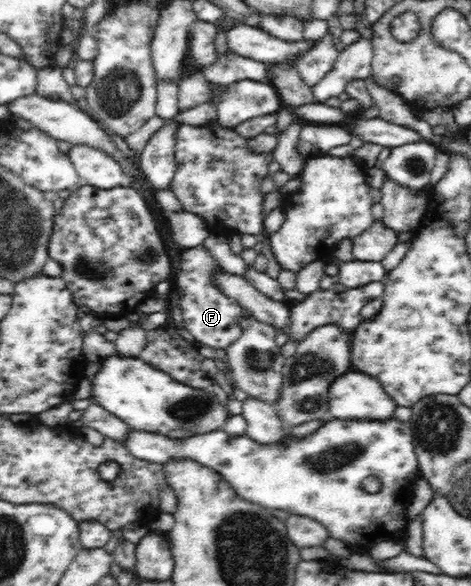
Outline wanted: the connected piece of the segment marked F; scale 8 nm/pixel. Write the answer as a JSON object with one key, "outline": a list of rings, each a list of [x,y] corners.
{"outline":[[[203,245],[182,248],[181,260],[177,272],[174,274],[175,287],[180,291],[183,327],[185,327],[195,342],[216,349],[226,350],[234,340],[242,335],[238,320],[248,314],[240,303],[225,296],[213,281],[213,275],[224,270],[212,258],[210,252]]]}

